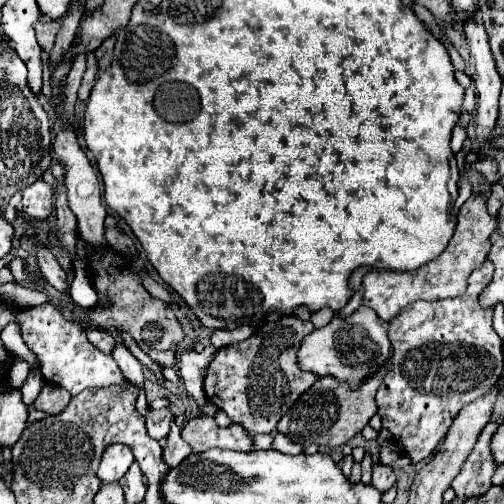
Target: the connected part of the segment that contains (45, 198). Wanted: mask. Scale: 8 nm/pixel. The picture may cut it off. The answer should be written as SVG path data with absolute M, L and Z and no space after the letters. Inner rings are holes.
M44 180L34 182L30 188L22 192L24 216L32 220L46 220L52 212L52 196L54 196L54 190Z

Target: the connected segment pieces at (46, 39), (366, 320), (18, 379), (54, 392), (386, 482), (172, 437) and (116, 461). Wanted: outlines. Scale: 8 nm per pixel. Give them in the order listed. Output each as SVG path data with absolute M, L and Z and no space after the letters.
M36 22L34 30L36 30L36 38L38 38L38 44L50 52L52 50L52 44L54 44L54 36L58 32L60 24L58 22L50 22L50 24L42 24L42 22Z
M360 306L348 318L332 318L330 324L310 332L298 352L300 368L316 372L320 376L332 374L338 380L346 380L352 388L358 388L366 376L372 376L380 364L390 358L390 338L388 324L380 320L380 316L366 306Z
M15 358L14 363L17 364L12 364L8 373L9 385L12 388L21 388L28 377L31 367L26 361L20 358Z
M44 384L42 392L34 400L34 408L42 410L46 414L60 414L68 402L70 402L70 392L66 392L62 386L56 384Z
M378 462L372 468L372 482L374 482L374 488L378 488L380 492L386 492L396 482L396 474L394 474L394 470L390 466Z
M172 424L170 434L168 434L168 446L164 448L164 460L170 468L176 468L178 464L182 464L182 460L186 460L186 456L192 454L190 444L186 444L180 436L180 428L176 424Z
M110 444L102 454L98 478L102 482L118 482L134 462L134 456L126 444Z

